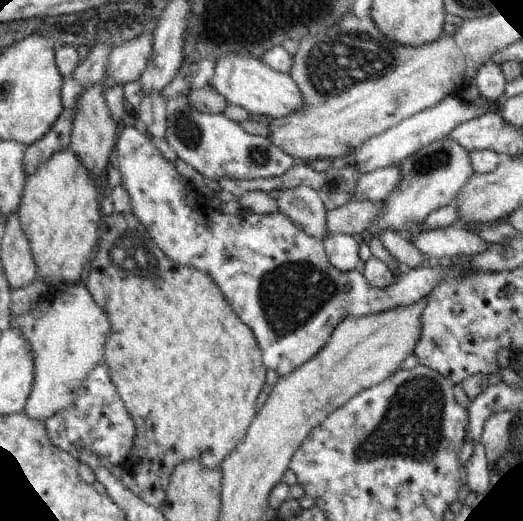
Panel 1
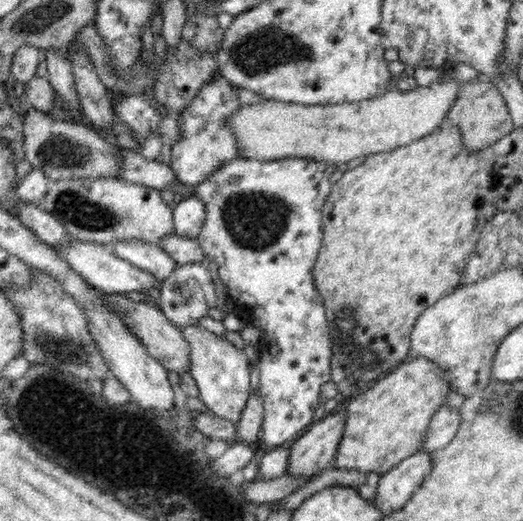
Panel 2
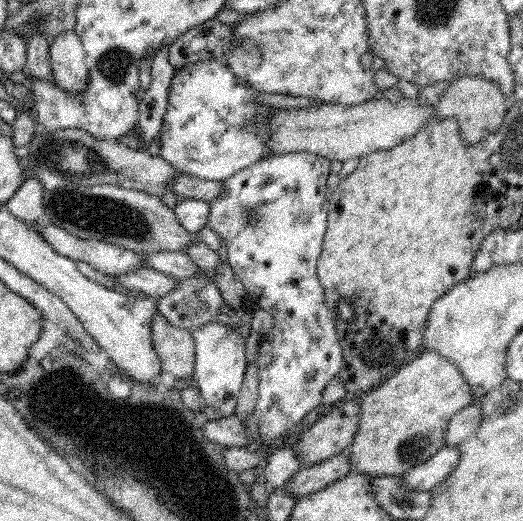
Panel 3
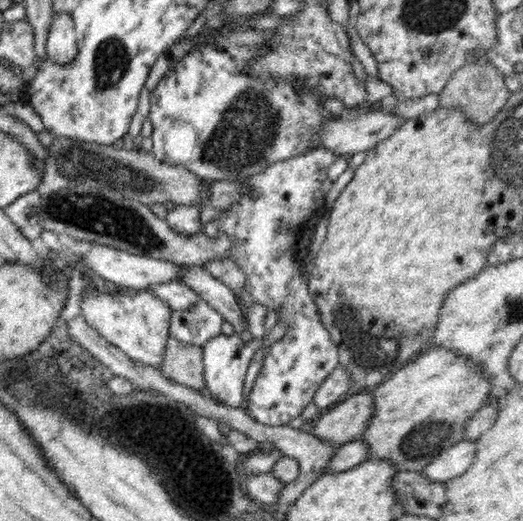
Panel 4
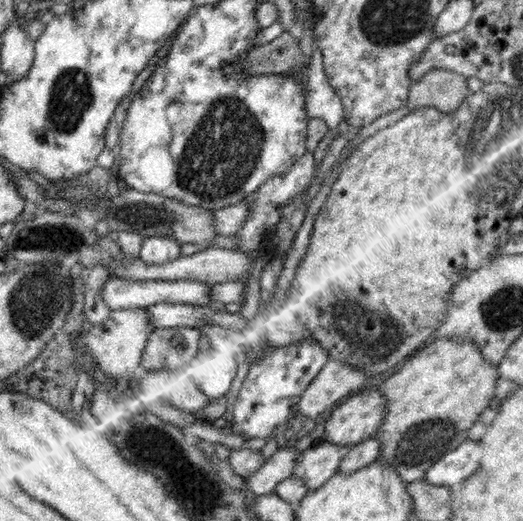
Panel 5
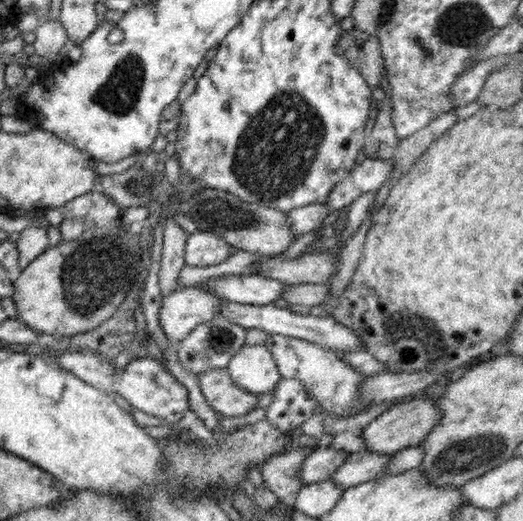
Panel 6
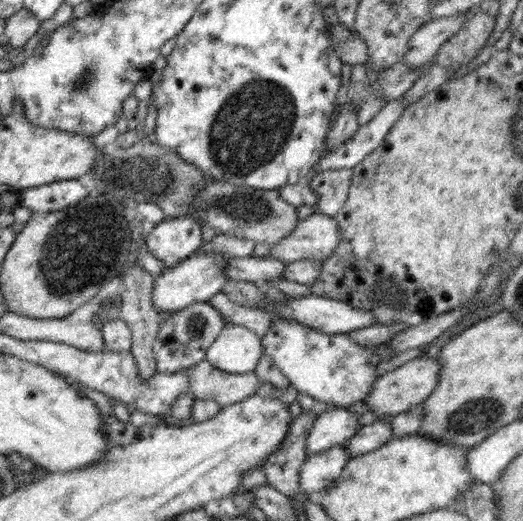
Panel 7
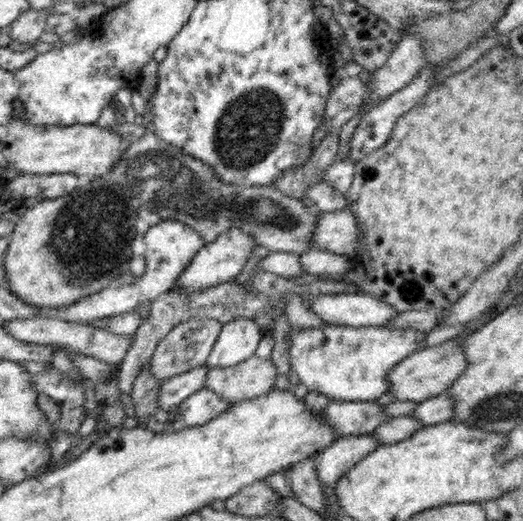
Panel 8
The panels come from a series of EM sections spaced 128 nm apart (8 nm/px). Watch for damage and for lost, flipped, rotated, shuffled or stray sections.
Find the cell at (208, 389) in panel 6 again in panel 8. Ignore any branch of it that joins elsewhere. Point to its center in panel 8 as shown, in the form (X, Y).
(255, 377)

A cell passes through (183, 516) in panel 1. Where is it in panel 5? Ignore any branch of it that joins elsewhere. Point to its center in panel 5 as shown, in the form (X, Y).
(443, 90)

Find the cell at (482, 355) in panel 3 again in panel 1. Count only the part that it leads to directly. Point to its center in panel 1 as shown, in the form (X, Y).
(68, 341)

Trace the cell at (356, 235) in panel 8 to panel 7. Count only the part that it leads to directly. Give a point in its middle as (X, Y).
(317, 238)

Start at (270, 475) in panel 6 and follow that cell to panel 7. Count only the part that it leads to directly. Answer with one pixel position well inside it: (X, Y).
(282, 470)

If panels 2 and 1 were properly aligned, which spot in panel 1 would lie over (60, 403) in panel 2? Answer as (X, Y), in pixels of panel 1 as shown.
(308, 23)

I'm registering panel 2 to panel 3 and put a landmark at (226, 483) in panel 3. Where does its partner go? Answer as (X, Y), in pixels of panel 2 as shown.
(235, 480)

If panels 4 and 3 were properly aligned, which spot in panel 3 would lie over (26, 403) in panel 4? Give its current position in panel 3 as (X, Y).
(28, 407)

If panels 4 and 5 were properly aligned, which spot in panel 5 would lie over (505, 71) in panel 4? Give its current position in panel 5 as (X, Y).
(470, 83)

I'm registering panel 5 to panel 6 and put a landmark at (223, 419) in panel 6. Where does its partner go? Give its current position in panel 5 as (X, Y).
(194, 424)

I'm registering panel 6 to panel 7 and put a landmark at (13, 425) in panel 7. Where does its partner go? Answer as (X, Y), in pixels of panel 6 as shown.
(34, 433)

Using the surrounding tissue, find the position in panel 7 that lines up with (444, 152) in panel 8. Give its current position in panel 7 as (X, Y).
(440, 154)

